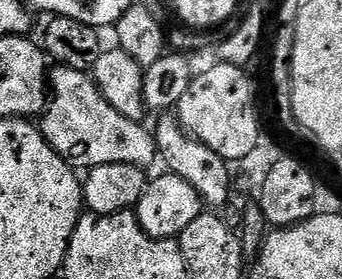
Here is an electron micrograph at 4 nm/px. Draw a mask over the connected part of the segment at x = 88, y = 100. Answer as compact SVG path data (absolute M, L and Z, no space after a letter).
M57 65L54 70L47 77L47 89L51 96L40 118L39 128L48 145L67 164L74 170L88 171L103 167L103 163L131 163L149 167L153 160L158 160L154 134L150 130L148 133L142 122L119 115L119 111L103 99L88 72L66 65Z

